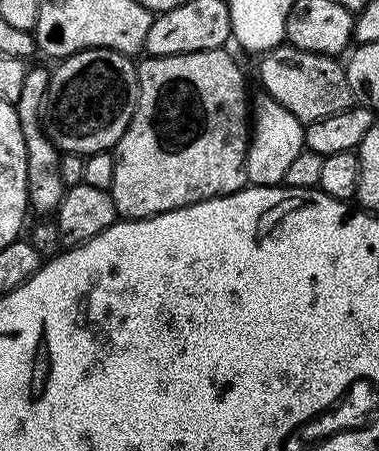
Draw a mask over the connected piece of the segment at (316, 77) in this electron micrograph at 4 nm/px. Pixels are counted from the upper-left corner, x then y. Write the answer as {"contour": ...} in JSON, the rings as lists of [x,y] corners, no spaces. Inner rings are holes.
{"contour":[[[284,43],[262,54],[258,61],[262,92],[281,103],[281,107],[285,107],[285,111],[289,111],[299,121],[306,123],[329,119],[329,115],[337,115],[352,108],[347,70],[336,58],[317,55],[313,51],[301,51]]]}

